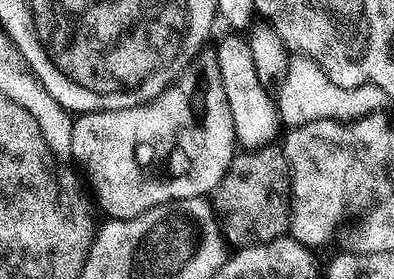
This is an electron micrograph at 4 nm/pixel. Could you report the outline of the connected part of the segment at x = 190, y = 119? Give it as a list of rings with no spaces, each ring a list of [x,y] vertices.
[[[202,57],[201,79],[185,78],[158,98],[131,108],[77,114],[71,128],[71,158],[89,173],[89,182],[109,218],[134,218],[164,202],[209,196],[217,189],[235,153],[233,117],[223,92],[216,57]]]

